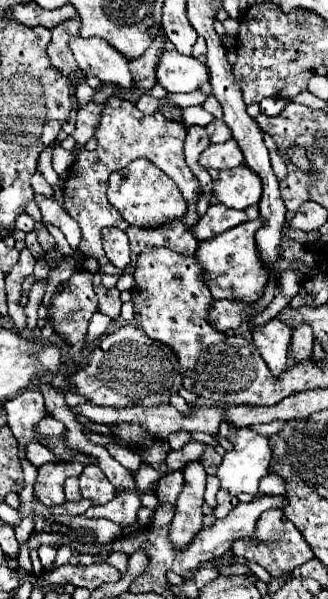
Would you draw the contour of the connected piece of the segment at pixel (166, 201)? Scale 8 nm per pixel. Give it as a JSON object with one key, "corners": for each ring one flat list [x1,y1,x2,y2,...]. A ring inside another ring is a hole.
{"corners":[[135,159,125,169,119,169,109,175,107,187,109,203,123,215,129,225,141,229,157,229,167,223,173,223,187,213,187,201,179,193,179,187,169,179,157,165,147,159]]}

